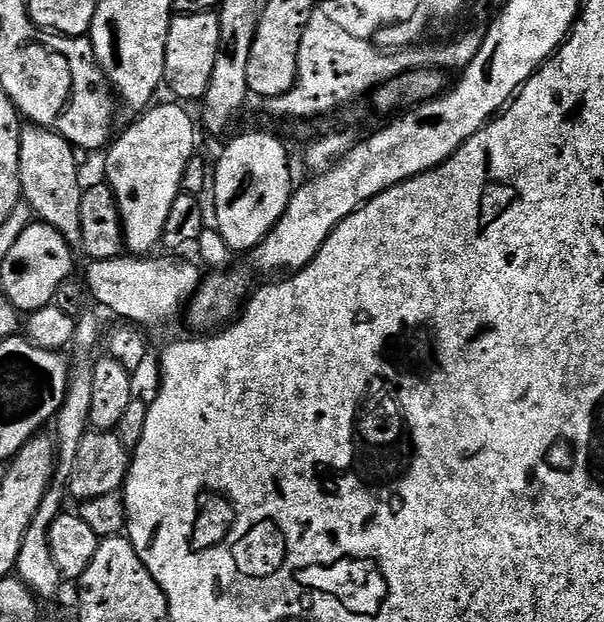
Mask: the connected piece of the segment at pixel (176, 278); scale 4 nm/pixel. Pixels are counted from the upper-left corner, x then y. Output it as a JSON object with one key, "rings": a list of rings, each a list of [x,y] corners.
{"rings":[[[123,254],[115,260],[91,263],[91,268],[87,270],[86,276],[84,275],[84,283],[95,301],[99,300],[104,307],[111,308],[123,321],[143,329],[158,328],[162,320],[172,319],[177,314],[182,300],[184,304],[192,296],[188,261],[173,260],[170,256],[162,256],[159,260],[150,259],[154,258]]]}

